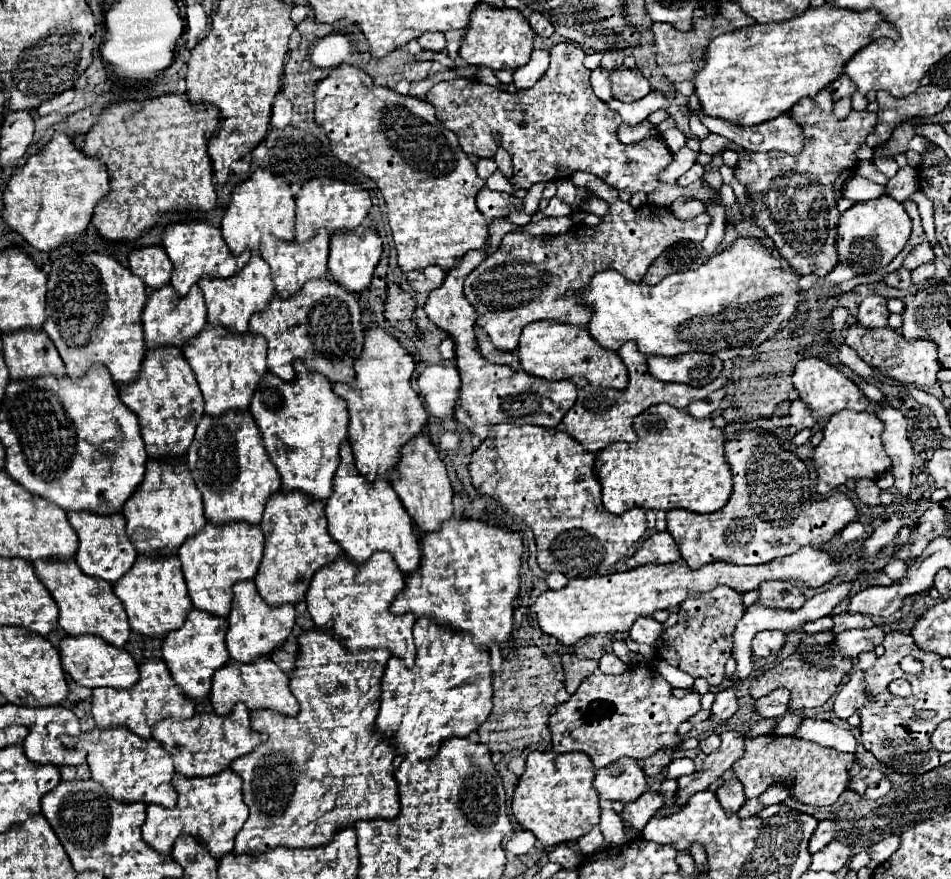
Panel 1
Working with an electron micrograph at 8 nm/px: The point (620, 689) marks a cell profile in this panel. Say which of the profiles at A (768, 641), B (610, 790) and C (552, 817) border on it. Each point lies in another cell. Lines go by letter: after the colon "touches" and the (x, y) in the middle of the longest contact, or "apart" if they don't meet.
A: apart
B: touches (618, 759)
C: touches (574, 751)

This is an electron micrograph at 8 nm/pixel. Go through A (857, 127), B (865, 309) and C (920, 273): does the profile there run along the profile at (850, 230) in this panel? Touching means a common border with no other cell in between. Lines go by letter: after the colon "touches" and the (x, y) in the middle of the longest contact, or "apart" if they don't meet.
A: touches (835, 239)
B: apart
C: apart

